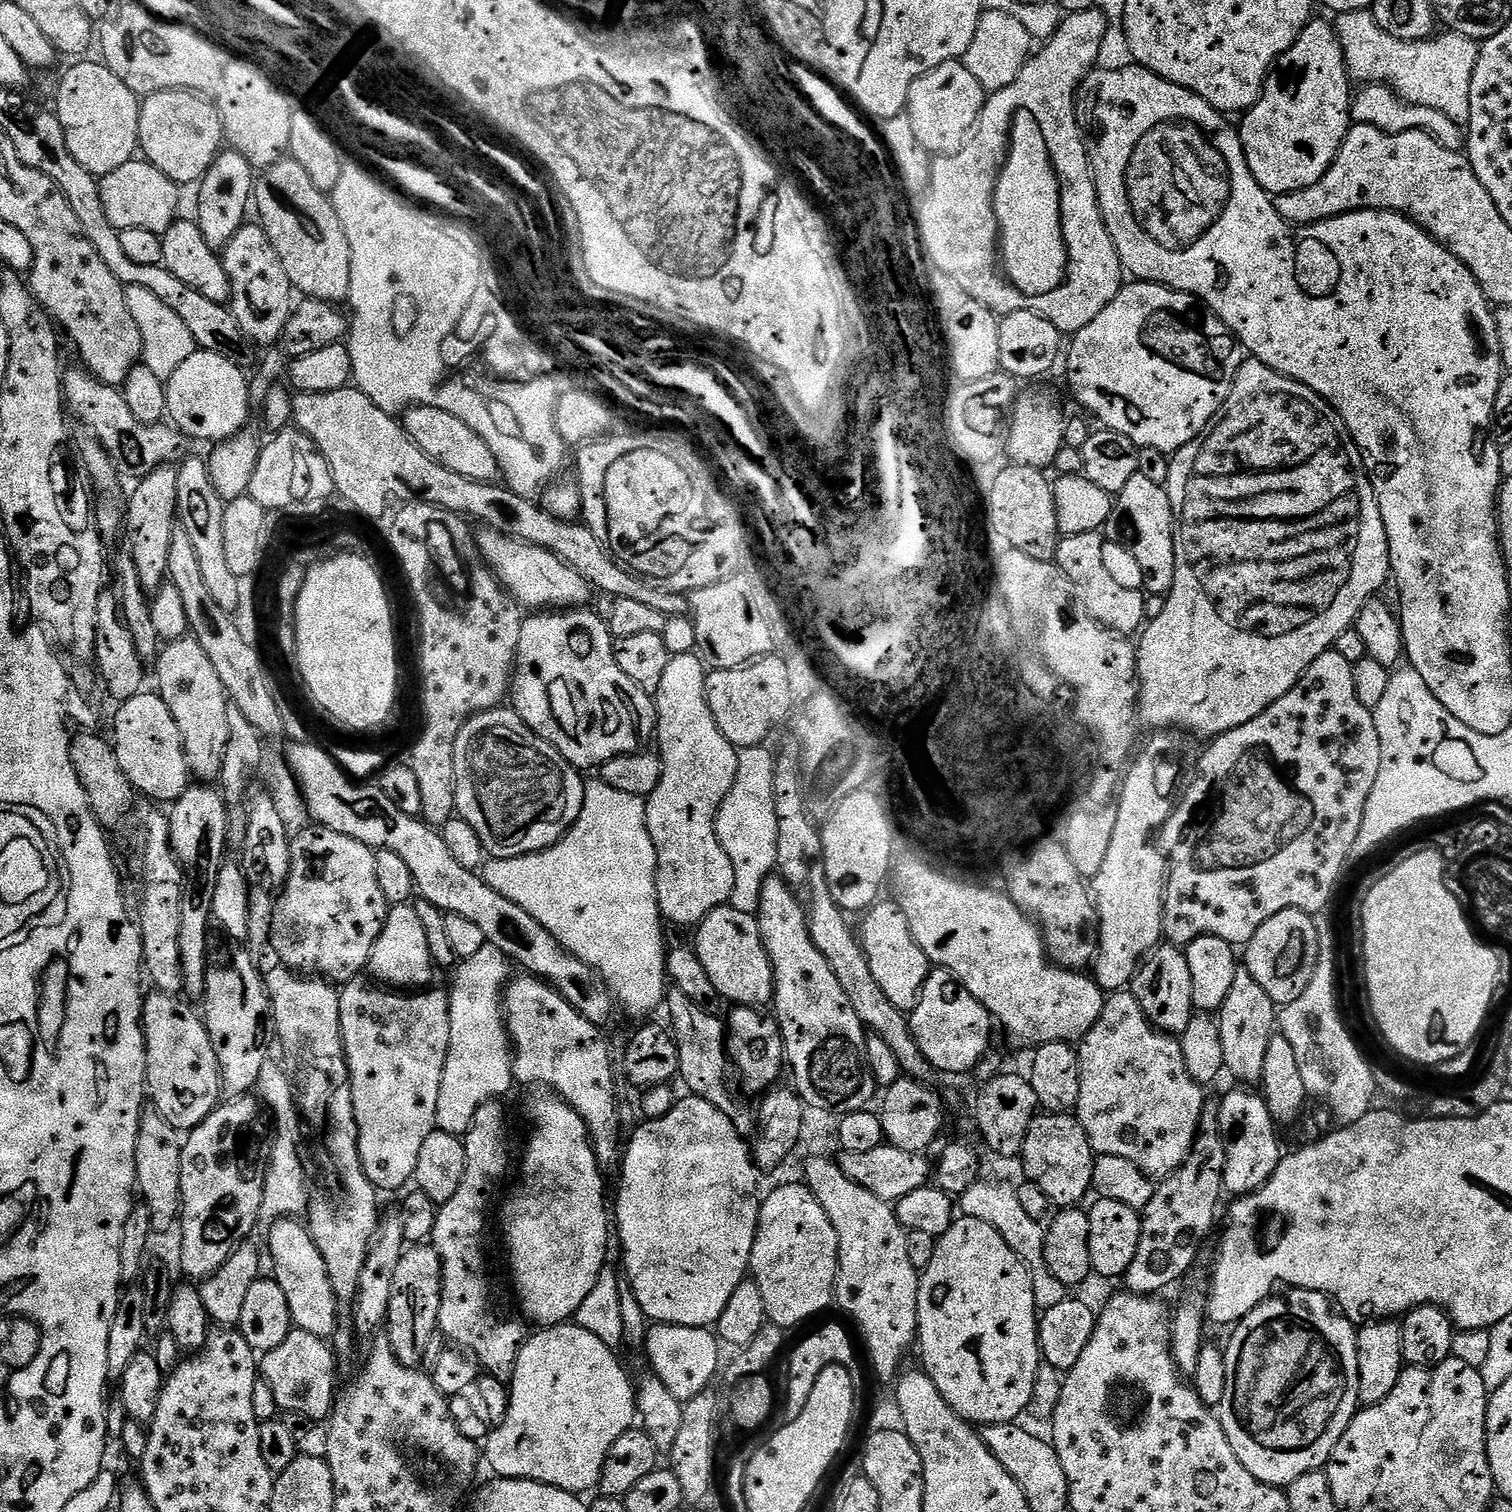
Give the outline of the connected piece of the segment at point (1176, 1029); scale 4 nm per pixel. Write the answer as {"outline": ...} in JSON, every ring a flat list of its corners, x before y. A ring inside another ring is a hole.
{"outline":[[1171,942,1161,943,1148,953,1141,963,1130,990,1138,998,1149,1020,1162,1032,1182,1034,1190,1026,1190,1018,1196,1012,1194,1006,1194,974,1183,947]]}

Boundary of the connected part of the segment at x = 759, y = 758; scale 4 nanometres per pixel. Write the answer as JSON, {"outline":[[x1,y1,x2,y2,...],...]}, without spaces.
{"outline":[[764,746,739,749,734,786,716,815,718,842,722,842,722,850,730,858,730,866,734,866,730,906,742,910,742,914,759,913,764,883,777,871,780,819,776,813,776,756,766,749]]}

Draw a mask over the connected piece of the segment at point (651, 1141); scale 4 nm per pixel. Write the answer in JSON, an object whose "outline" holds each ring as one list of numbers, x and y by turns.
{"outline":[[691,1094,677,1099,676,1104,665,1116,648,1118,641,1123,640,1127,631,1133,632,1141,628,1144,628,1149,623,1149,622,1164,624,1169,620,1172,620,1188,618,1190,618,1202,614,1204,614,1222,618,1224,618,1234,624,1250,624,1272,627,1280,631,1282,636,1299,649,1321,663,1324,686,1325,691,1328,705,1328,715,1325,719,1320,726,1303,730,1302,730,1297,734,1290,747,1277,751,1267,754,1238,757,1234,757,1223,760,1221,760,1176,753,1149,749,1141,741,1136,738,1130,710,1102]]}

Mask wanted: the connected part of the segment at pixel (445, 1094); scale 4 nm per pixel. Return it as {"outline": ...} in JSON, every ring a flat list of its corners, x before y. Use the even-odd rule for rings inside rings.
{"outline":[[485,943,482,950,473,956,465,956,457,963,452,976,452,988,448,992,450,1002,450,1046,446,1054,446,1066,442,1074,442,1086,438,1094,438,1114,436,1128,446,1134,463,1137,472,1124,478,1106,488,1100,500,1100,514,1085,512,1074,512,1057,510,1033,504,1018,502,1001,506,996,506,985,509,983,508,967,510,961,495,946]]}

